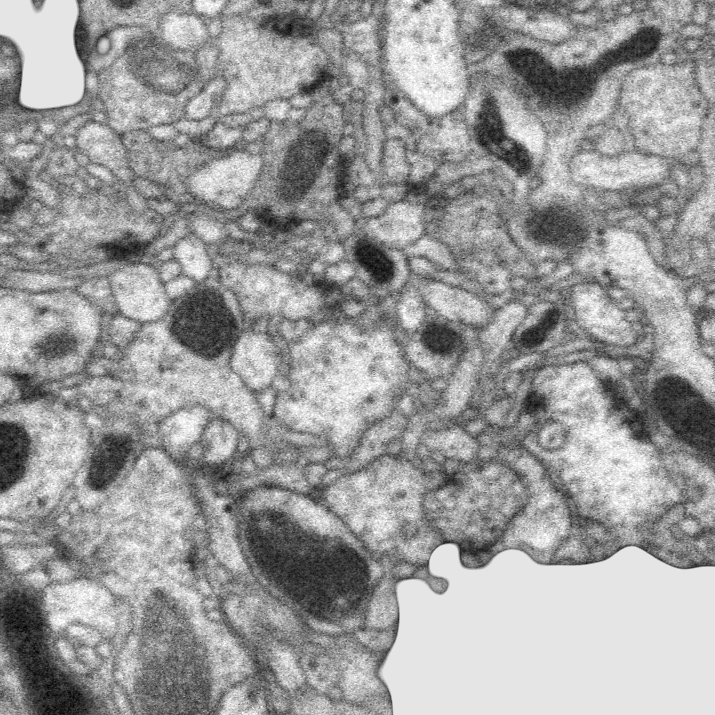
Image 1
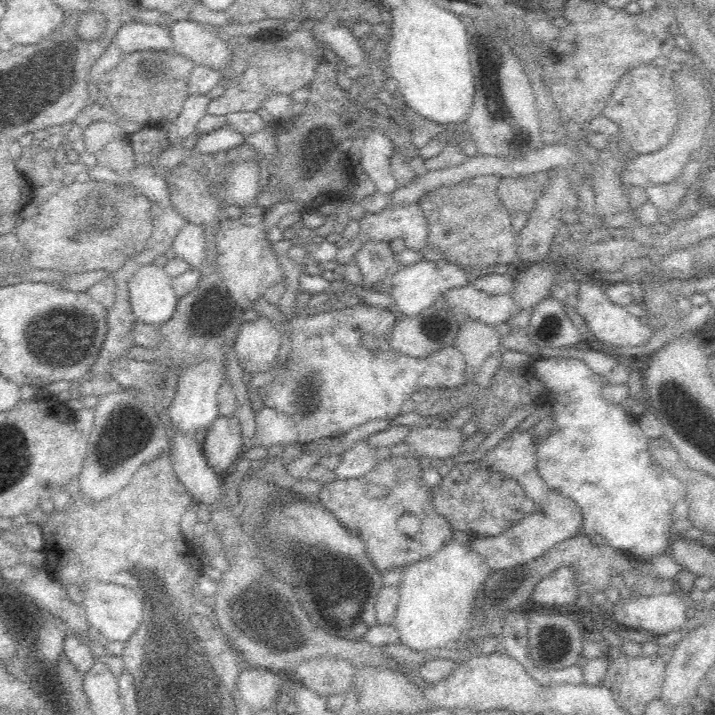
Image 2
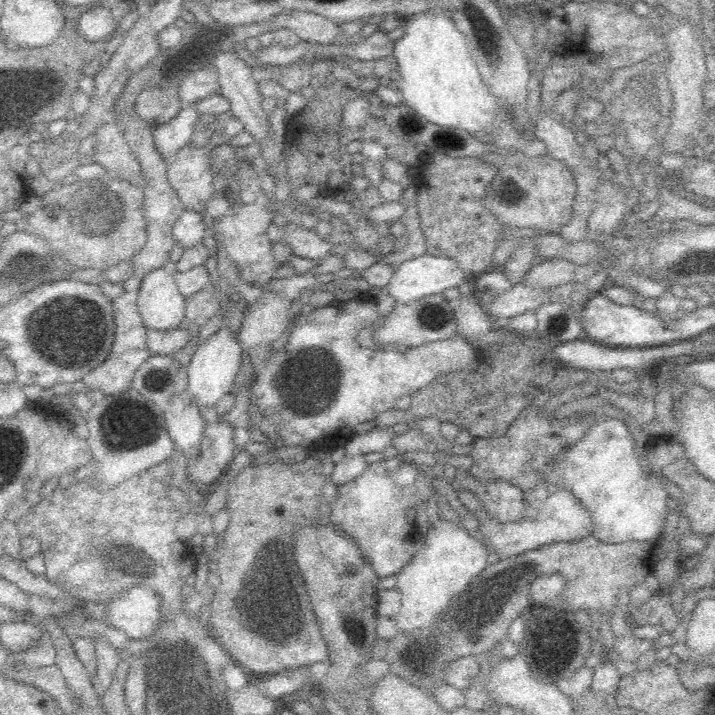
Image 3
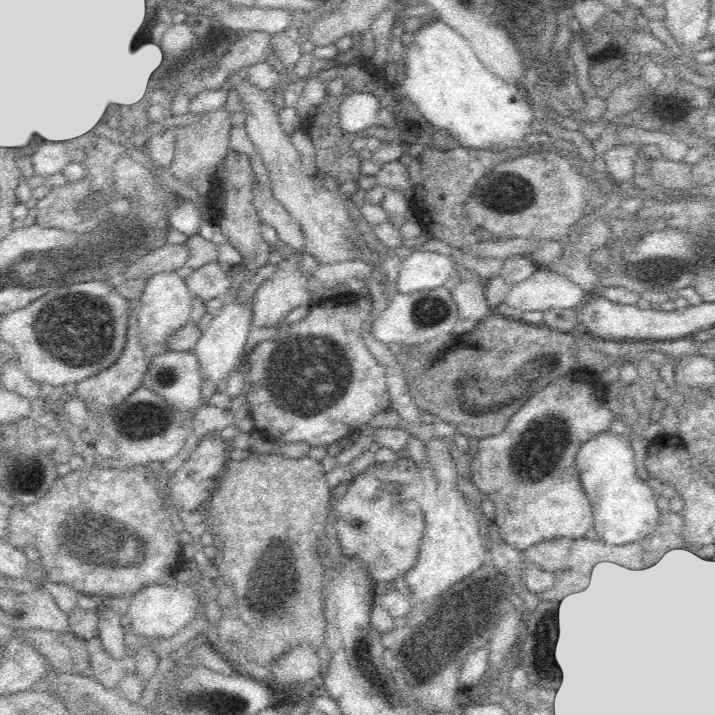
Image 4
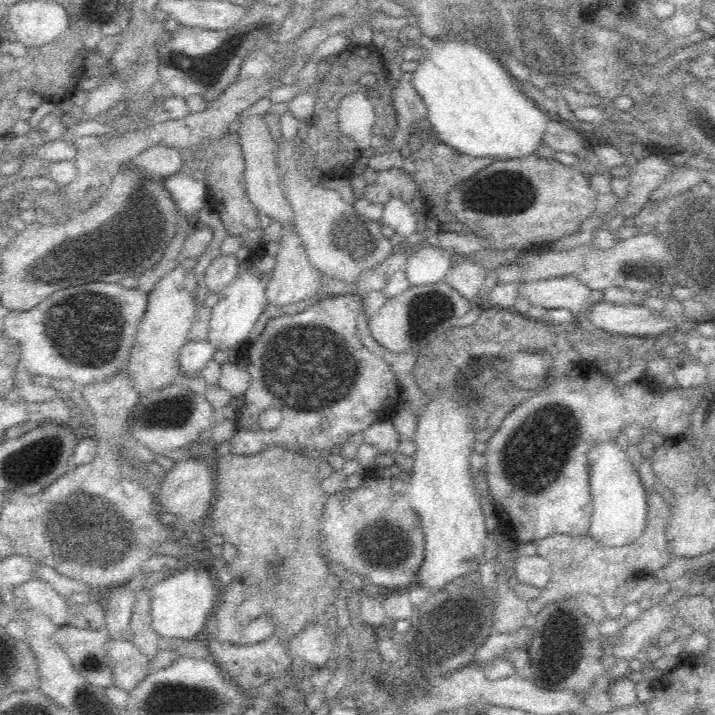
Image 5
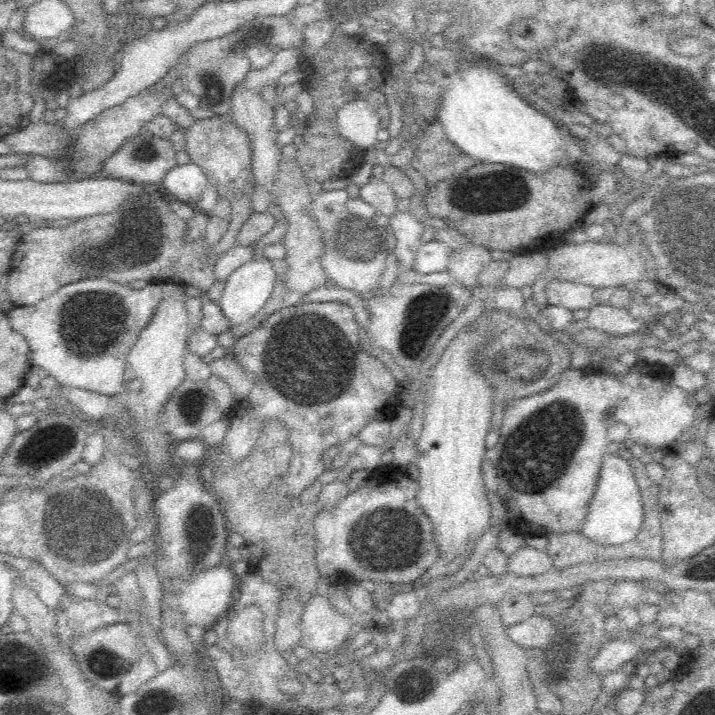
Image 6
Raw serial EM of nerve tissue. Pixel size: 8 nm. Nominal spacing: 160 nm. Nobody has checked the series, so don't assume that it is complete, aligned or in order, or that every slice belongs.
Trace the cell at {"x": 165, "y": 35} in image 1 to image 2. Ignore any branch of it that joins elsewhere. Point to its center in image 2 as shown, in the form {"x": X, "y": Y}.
{"x": 196, "y": 42}

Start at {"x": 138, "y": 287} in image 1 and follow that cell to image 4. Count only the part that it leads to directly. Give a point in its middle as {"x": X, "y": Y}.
{"x": 165, "y": 305}

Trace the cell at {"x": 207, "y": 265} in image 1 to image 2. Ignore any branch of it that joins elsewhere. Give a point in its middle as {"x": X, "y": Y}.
{"x": 191, "y": 244}

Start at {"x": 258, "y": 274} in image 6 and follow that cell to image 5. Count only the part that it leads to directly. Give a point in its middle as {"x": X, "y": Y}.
{"x": 240, "y": 305}

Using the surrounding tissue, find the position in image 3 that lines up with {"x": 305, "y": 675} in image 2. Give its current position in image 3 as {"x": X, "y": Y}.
{"x": 305, "y": 675}

